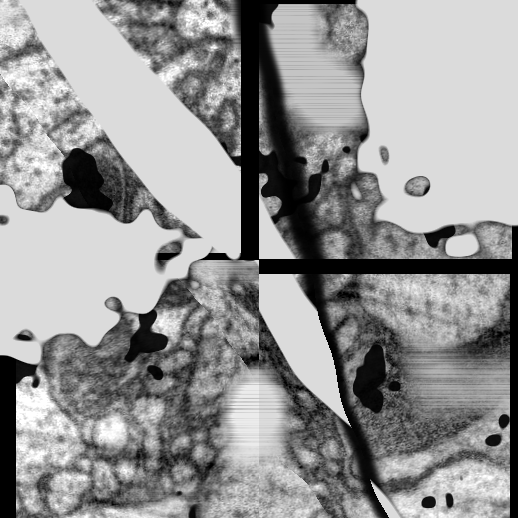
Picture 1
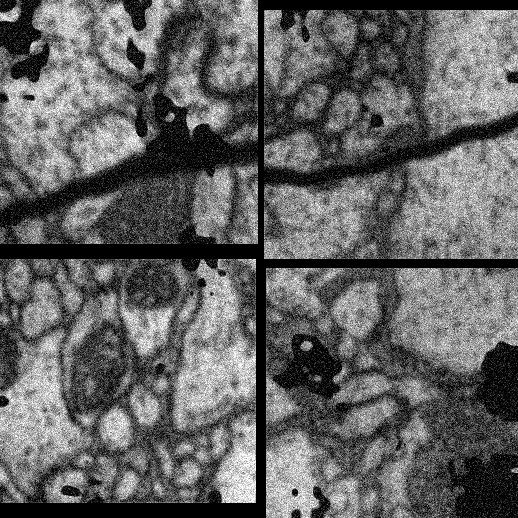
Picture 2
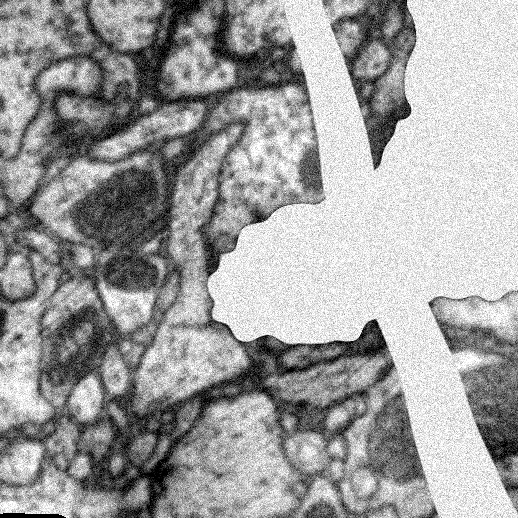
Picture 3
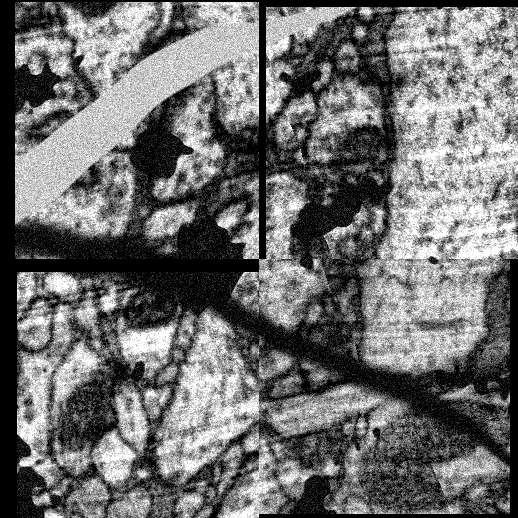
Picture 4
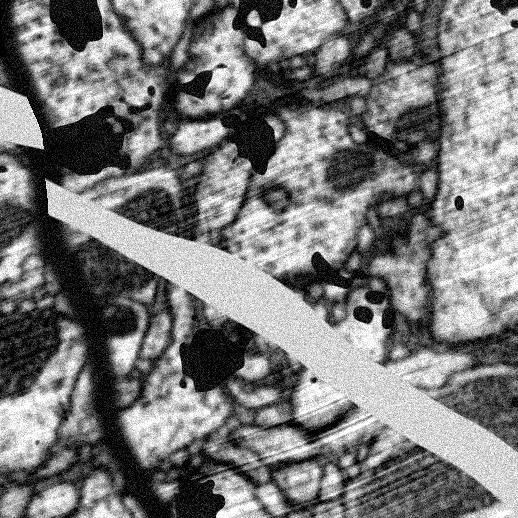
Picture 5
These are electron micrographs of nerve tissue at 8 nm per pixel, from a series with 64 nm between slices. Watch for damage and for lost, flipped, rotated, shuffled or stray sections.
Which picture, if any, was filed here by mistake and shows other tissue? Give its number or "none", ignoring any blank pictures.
none

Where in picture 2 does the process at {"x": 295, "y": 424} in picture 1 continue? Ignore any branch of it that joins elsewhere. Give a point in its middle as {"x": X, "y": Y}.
{"x": 331, "y": 469}

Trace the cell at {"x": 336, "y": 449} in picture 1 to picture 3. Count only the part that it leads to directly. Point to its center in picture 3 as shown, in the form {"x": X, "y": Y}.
{"x": 337, "y": 447}

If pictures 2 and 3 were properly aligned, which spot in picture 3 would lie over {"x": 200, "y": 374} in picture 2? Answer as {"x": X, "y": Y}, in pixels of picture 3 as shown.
{"x": 173, "y": 354}

